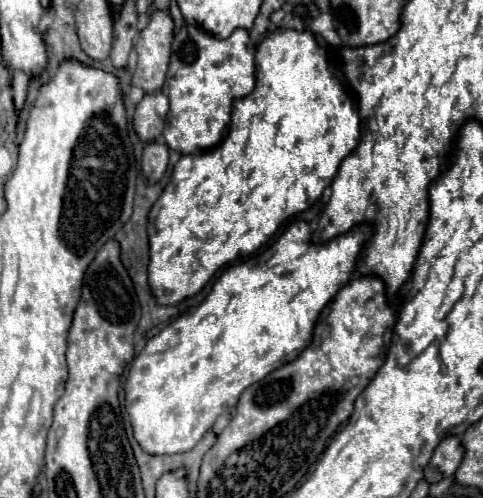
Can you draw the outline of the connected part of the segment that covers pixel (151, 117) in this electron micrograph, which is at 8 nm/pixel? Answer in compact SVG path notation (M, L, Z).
M163 90L143 96L133 114L135 130L143 142L151 142L161 136L167 112L169 112L169 98Z

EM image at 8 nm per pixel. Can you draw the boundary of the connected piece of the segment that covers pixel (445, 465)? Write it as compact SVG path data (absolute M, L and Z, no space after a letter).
M451 434L447 438L441 440L441 444L435 448L431 462L425 468L425 480L427 482L437 482L443 476L451 476L455 474L455 470L459 468L461 460L463 460L463 444L461 438Z

